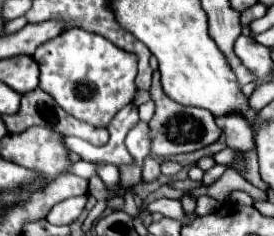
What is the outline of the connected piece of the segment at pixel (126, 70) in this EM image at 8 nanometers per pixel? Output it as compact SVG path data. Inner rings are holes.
M83 29L63 31L47 41L47 45L41 45L33 59L41 71L39 87L49 93L65 113L71 113L79 121L95 127L107 127L119 109L133 103L137 91L135 55L119 51L119 47L111 45L111 41L95 33Z

